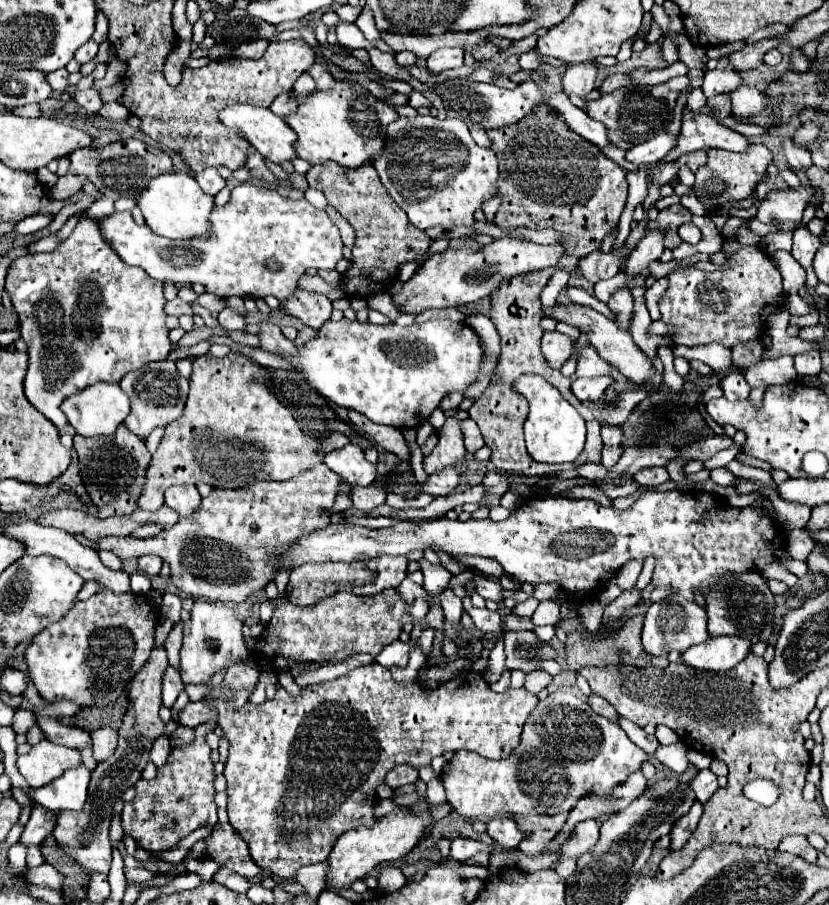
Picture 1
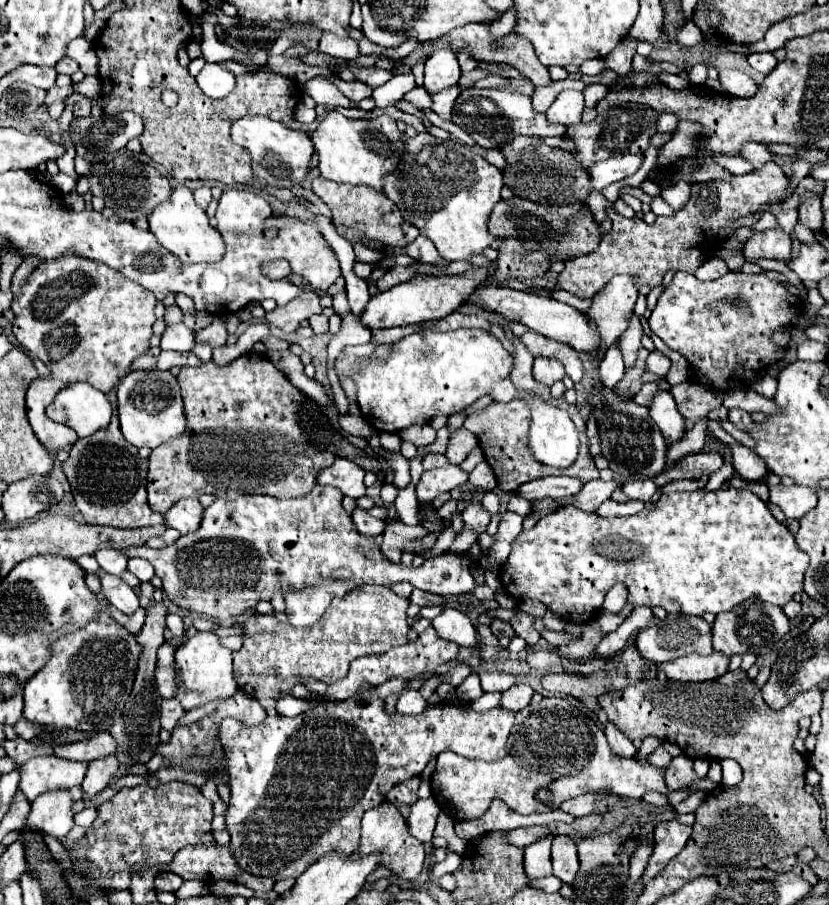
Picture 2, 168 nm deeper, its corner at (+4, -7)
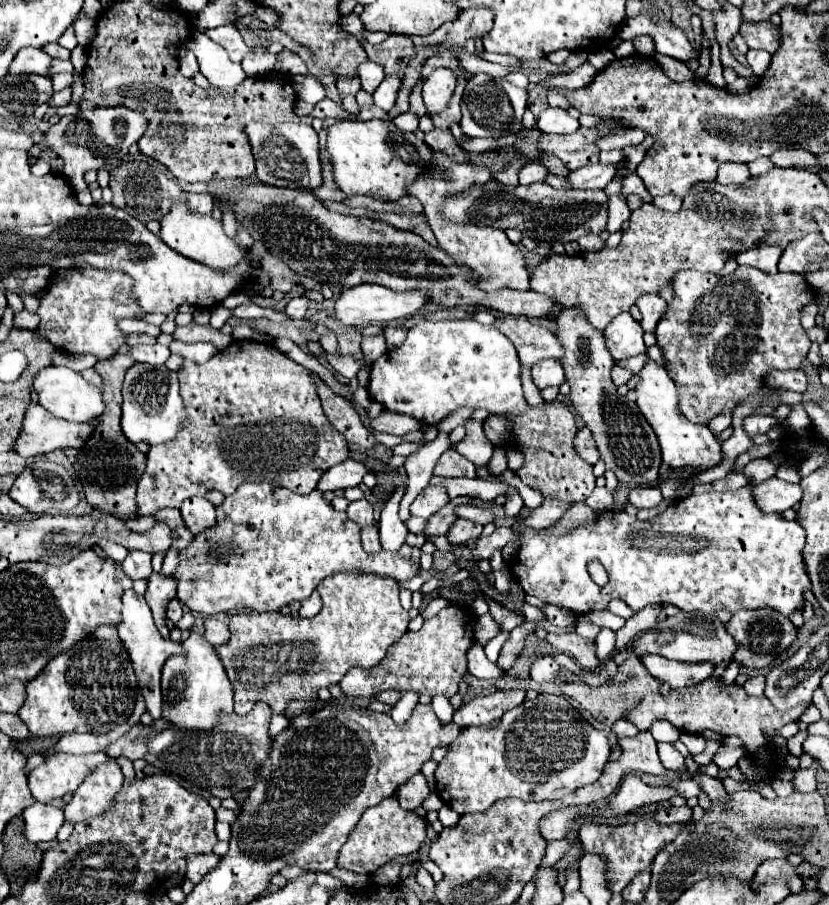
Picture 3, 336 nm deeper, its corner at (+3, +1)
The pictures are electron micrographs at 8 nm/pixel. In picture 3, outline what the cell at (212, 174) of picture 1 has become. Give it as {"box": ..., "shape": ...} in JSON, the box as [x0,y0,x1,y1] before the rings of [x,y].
{"box":[186,193,214,215],"shape":[[[186,193],[186,199],[188,199],[192,211],[204,213],[204,215],[212,213],[212,207],[214,207],[214,195],[210,195],[210,193]]]}

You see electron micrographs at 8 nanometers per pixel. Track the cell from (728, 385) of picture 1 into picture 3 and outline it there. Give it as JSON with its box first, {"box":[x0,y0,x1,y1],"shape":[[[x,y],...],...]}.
{"box":[744,415,778,435],"shape":[[[750,415],[750,417],[744,419],[744,431],[746,431],[748,435],[766,433],[768,429],[778,424],[778,421],[770,415]]]}

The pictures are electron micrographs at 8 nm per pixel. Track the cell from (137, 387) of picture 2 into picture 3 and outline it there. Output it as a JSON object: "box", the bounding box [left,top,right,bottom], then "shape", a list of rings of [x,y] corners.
{"box":[122,363,186,445],"shape":[[[136,363],[130,367],[122,387],[122,431],[132,443],[146,441],[150,445],[166,443],[176,437],[184,427],[186,409],[178,391],[178,373],[170,371],[166,365],[146,365]]]}

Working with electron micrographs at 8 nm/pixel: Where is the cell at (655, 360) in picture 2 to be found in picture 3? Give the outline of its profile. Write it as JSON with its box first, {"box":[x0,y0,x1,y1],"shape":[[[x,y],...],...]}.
{"box":[620,353,648,371],"shape":[[[642,353],[642,355],[636,355],[636,357],[630,357],[630,359],[626,359],[626,361],[620,361],[620,365],[624,365],[624,367],[628,367],[630,371],[638,371],[638,369],[642,369],[644,365],[646,365],[646,361],[648,361],[648,353]]]}

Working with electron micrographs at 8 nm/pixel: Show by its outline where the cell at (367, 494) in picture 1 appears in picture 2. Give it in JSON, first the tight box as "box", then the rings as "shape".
{"box":[351,507,385,537],"shape":[[[357,507],[351,517],[353,517],[353,521],[355,521],[355,525],[357,525],[357,531],[359,531],[361,535],[375,537],[375,535],[381,535],[383,529],[385,529],[385,521],[371,517],[371,515],[367,513],[367,509]]]}

